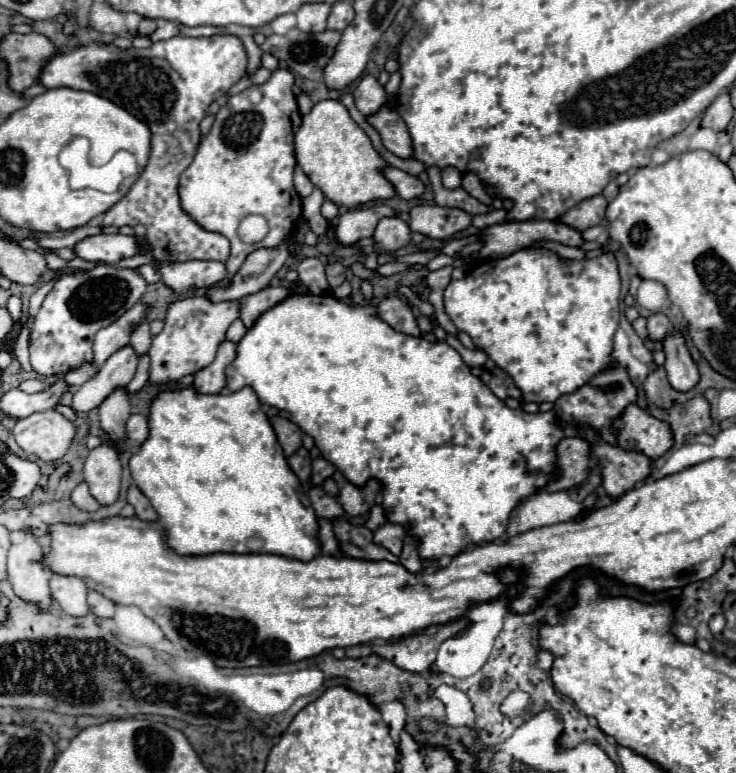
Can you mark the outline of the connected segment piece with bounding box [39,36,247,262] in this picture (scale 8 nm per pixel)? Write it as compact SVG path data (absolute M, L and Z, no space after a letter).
M177 36L165 42L155 42L153 46L139 50L139 48L127 48L121 50L115 44L89 44L89 46L73 46L65 52L55 52L43 66L39 84L45 88L75 88L75 90L87 90L93 94L99 94L113 104L125 108L129 114L133 114L137 120L145 122L153 134L151 140L151 156L149 162L139 176L139 180L131 186L127 196L117 202L113 208L109 208L103 214L101 226L135 226L135 222L143 224L147 228L147 242L153 246L153 256L159 262L187 262L187 260L219 260L225 262L229 258L229 240L223 234L207 232L203 226L199 226L183 208L177 192L179 176L181 172L193 162L195 152L201 142L199 124L207 116L207 108L221 96L227 94L229 88L241 80L241 76L247 72L247 54L237 36L213 36L213 38L187 38Z

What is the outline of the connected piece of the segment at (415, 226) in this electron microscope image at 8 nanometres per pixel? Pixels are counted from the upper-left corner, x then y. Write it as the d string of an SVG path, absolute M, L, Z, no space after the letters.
M415 206L409 212L411 232L419 232L429 238L451 238L459 232L465 232L471 226L471 214L457 208L441 206Z

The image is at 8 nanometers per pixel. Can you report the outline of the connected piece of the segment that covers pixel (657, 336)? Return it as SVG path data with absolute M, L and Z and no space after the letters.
M651 314L647 318L647 332L653 340L663 340L669 330L671 330L671 322L665 314Z

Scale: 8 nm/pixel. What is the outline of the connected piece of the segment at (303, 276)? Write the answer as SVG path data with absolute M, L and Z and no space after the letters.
M305 258L301 260L301 264L297 266L299 272L299 280L309 288L311 294L327 294L329 292L329 284L325 278L325 266L321 264L319 258Z

